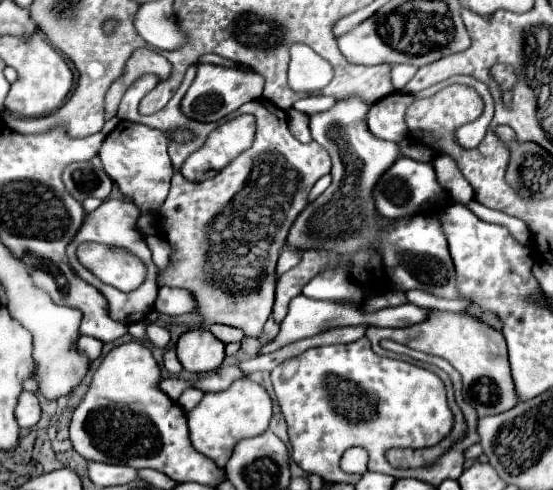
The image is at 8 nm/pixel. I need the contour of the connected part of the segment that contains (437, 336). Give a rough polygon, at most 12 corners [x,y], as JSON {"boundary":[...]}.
{"boundary":[[431,309],[405,329],[367,327],[447,359],[479,417],[517,405],[499,329]]}

